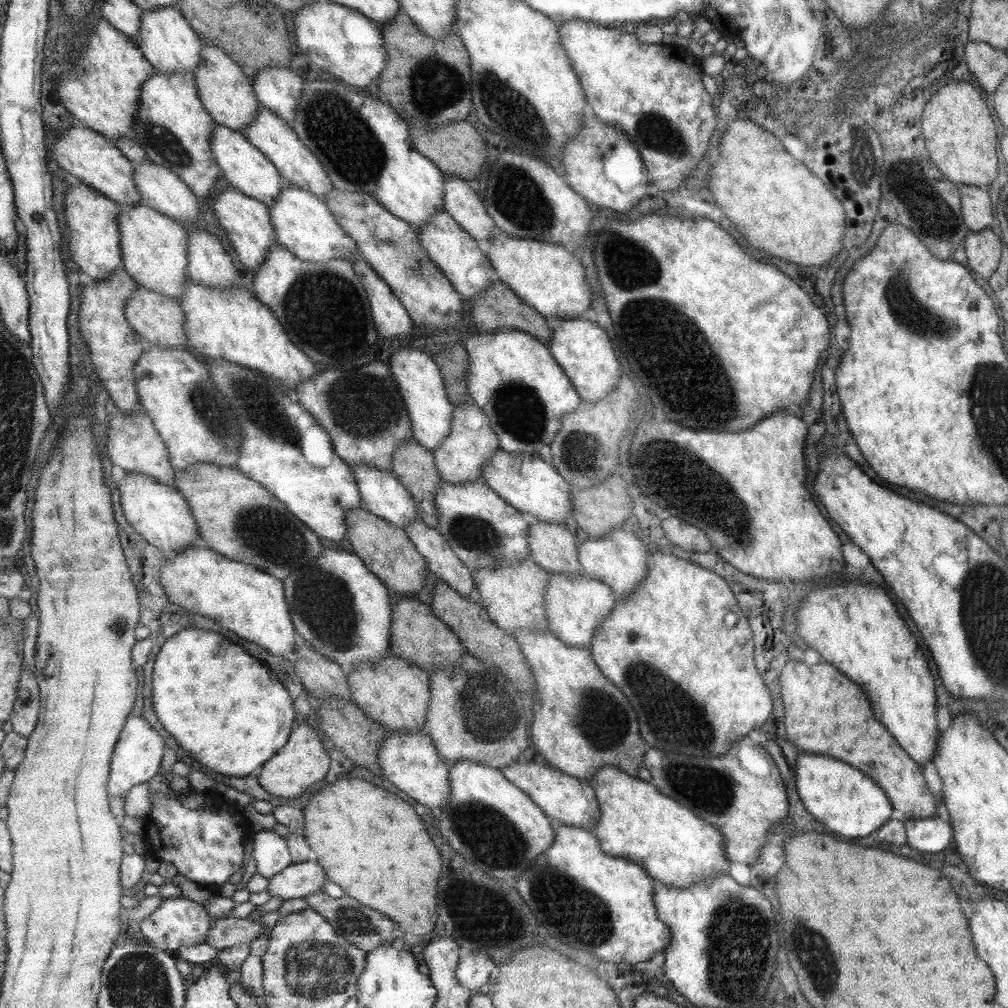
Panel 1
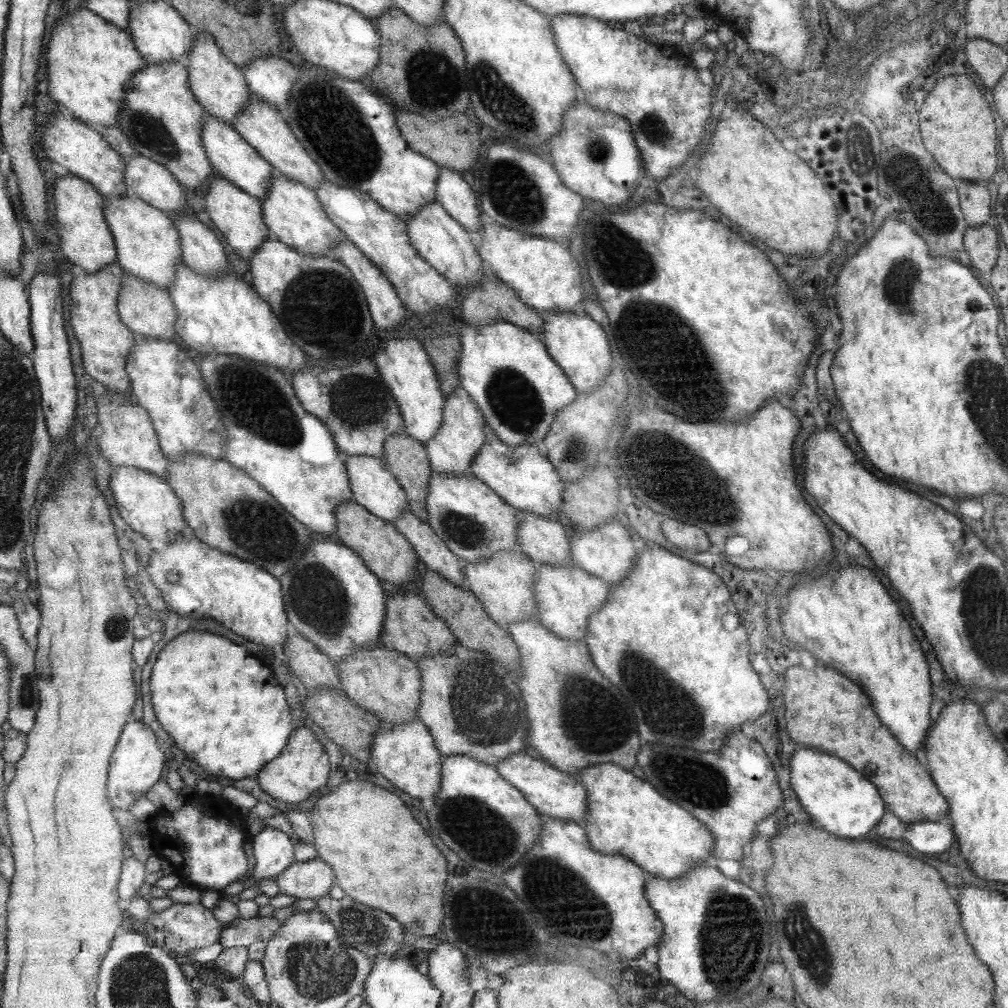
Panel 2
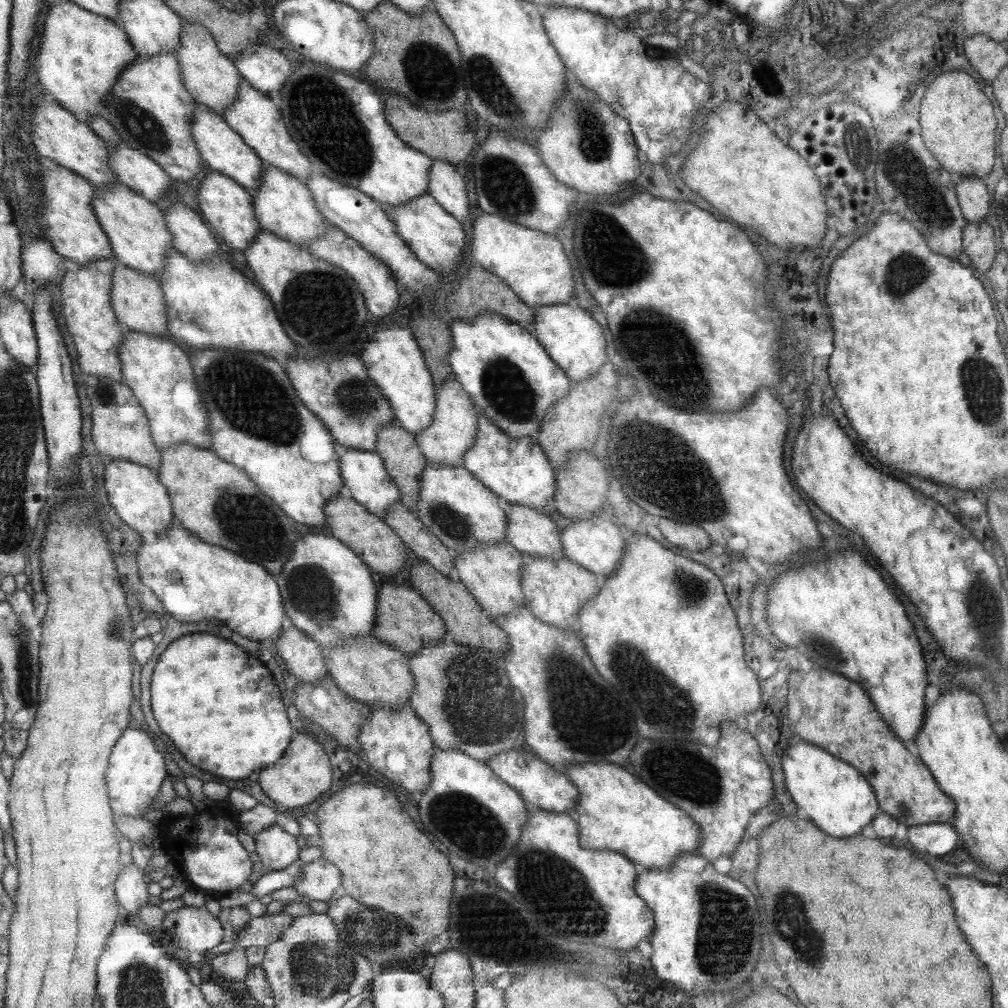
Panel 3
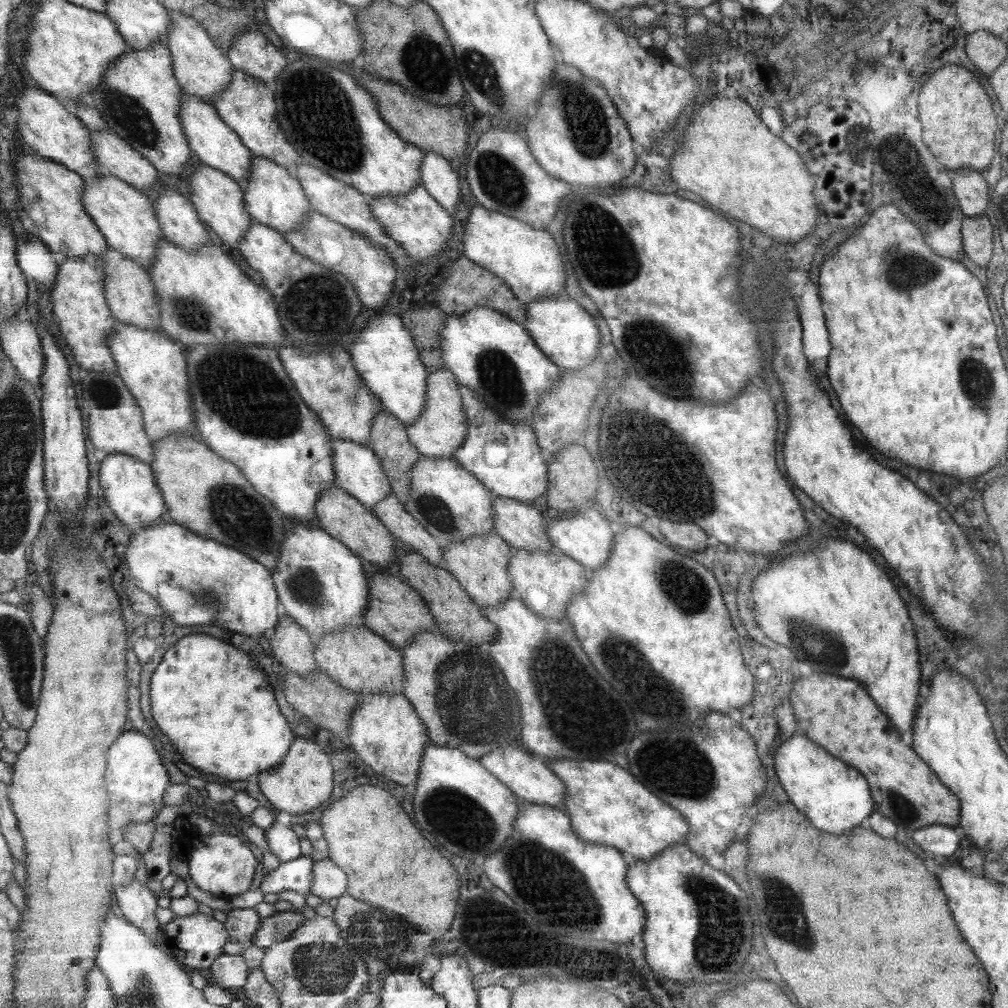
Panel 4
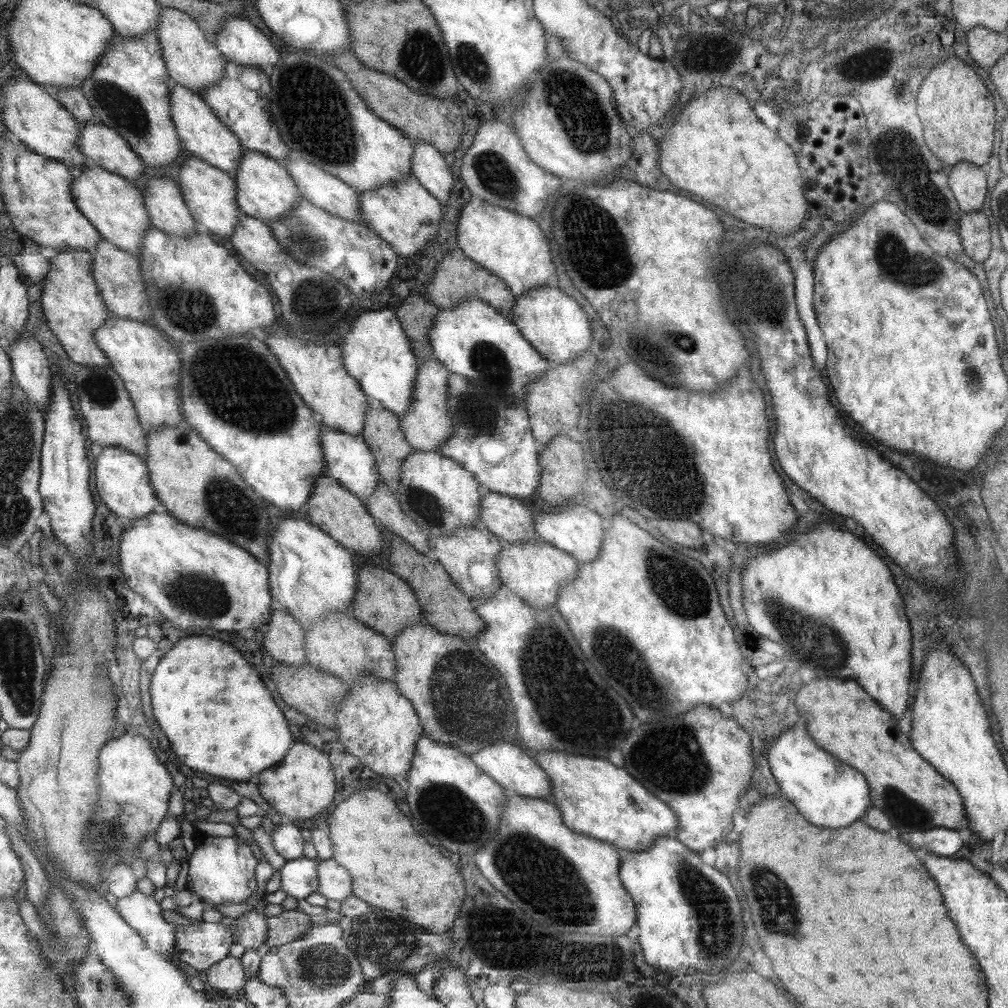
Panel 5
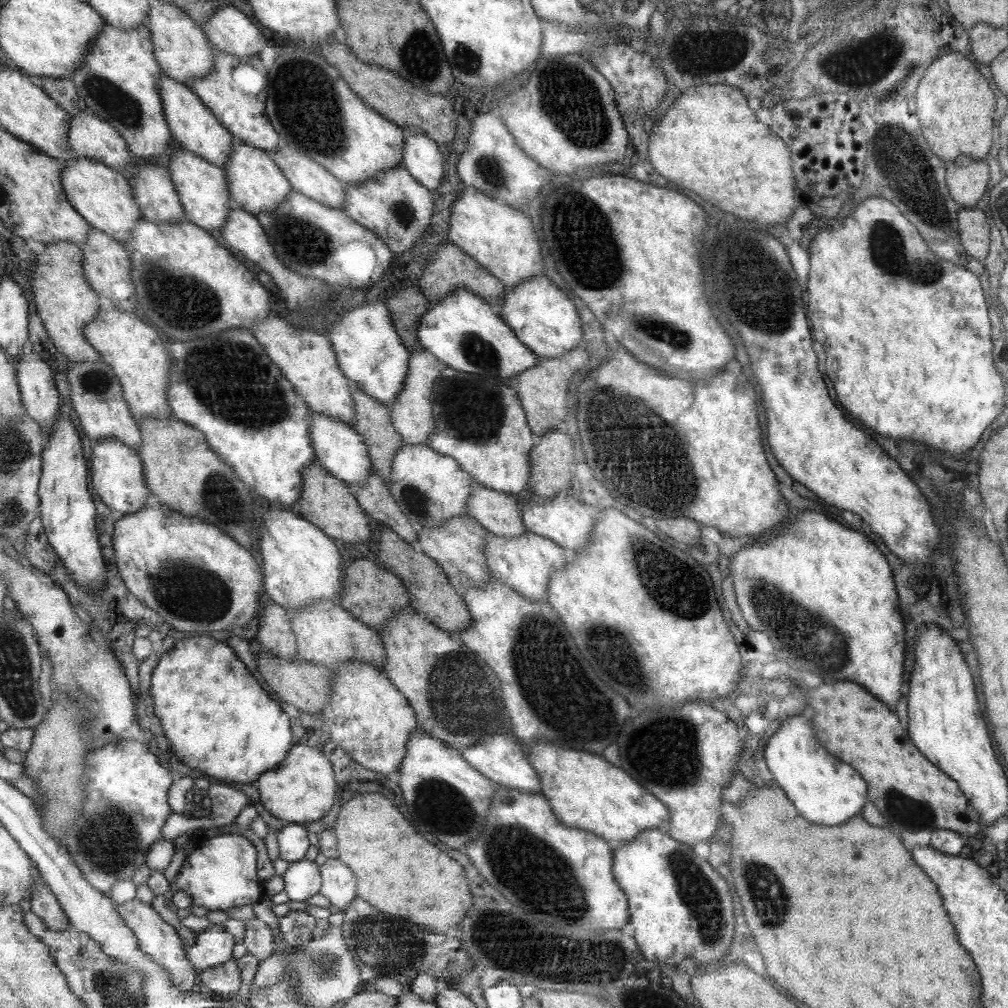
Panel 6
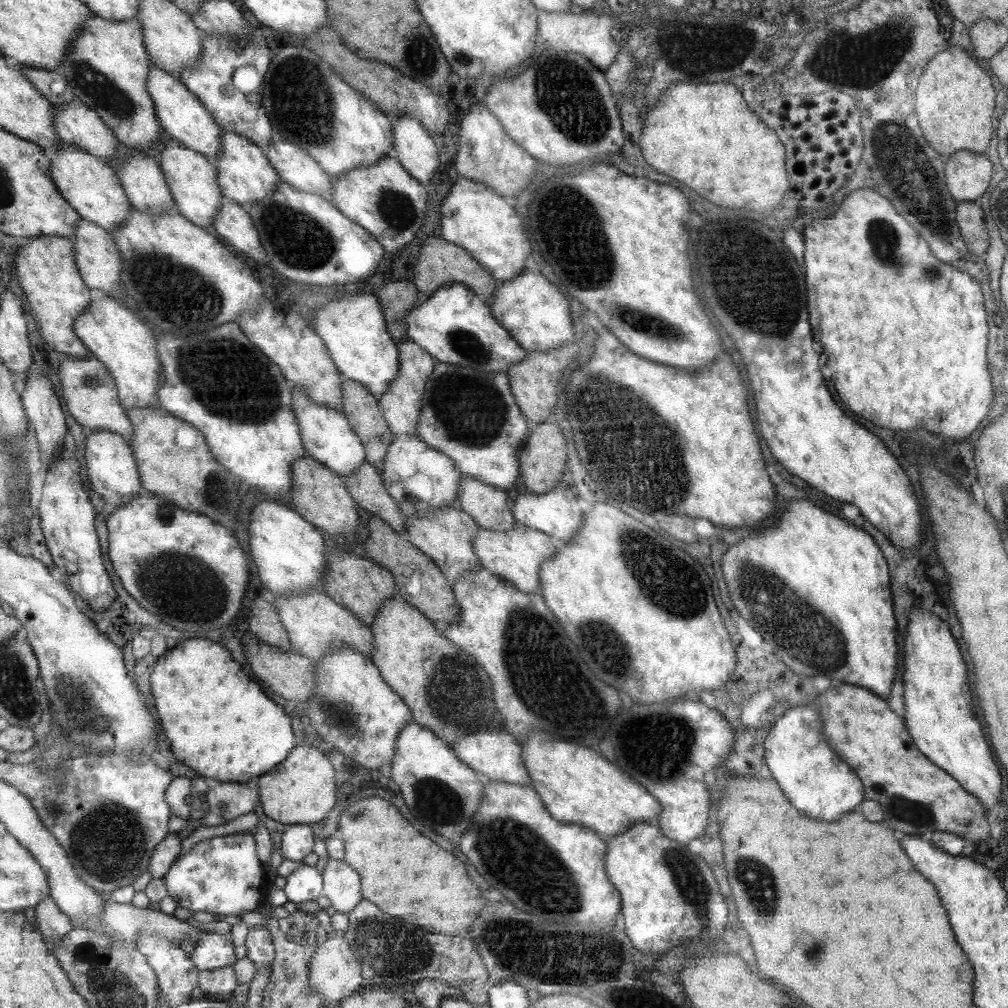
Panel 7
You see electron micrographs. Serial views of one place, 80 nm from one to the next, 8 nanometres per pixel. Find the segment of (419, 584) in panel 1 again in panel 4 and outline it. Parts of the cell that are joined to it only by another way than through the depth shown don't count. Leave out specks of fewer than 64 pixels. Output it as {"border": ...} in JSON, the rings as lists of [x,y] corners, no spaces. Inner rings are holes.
{"border":[[[334,485],[325,492],[317,503],[317,516],[315,524],[319,524],[319,528],[348,545],[357,556],[386,569],[391,566],[392,561],[397,563],[398,558],[395,554],[397,546],[395,546],[393,533],[374,512],[368,510],[360,501],[357,501],[356,497],[344,489]]]}

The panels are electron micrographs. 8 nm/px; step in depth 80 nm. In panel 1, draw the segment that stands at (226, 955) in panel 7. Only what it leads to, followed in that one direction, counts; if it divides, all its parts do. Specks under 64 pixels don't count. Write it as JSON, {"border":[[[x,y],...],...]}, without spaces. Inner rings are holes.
{"border":[[[187,897],[163,898],[159,910],[155,910],[143,923],[140,924],[141,933],[145,941],[162,951],[176,953],[181,947],[205,944],[209,929],[213,928],[215,919],[207,913],[205,907]]]}

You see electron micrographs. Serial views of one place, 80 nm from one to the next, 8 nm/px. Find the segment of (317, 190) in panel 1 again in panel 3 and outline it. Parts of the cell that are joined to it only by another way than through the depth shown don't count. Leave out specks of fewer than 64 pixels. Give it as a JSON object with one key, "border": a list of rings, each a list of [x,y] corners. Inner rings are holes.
{"border":[[[242,76],[240,96],[238,96],[237,102],[232,104],[230,109],[225,112],[225,119],[244,137],[245,142],[256,150],[256,153],[266,164],[272,164],[305,181],[314,173],[313,164],[300,150],[293,135],[288,132],[284,116],[281,116],[282,112],[275,102],[277,102],[275,98],[253,88],[250,82]]]}

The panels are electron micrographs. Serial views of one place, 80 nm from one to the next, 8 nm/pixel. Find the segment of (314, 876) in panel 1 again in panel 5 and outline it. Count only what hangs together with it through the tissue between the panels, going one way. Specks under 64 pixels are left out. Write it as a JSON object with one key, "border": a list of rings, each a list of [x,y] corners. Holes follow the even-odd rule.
{"border":[[[334,859],[321,860],[318,872],[320,876],[318,892],[329,900],[342,903],[349,895],[353,895],[351,874]]]}

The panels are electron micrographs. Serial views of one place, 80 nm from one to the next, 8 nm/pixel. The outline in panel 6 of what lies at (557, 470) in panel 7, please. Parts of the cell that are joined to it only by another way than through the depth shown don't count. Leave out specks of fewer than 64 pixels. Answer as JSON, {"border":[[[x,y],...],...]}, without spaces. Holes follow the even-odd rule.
{"border":[[[551,428],[549,433],[539,437],[530,455],[532,476],[528,486],[531,487],[535,499],[551,499],[564,492],[573,491],[569,484],[574,466],[575,444],[566,434]]]}

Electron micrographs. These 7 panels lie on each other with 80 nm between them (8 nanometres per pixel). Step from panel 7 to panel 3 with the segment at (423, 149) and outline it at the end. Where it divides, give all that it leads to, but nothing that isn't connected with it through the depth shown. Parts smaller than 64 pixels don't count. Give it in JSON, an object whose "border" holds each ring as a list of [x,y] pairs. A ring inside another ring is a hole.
{"border":[[[434,160],[432,166],[432,178],[430,178],[429,194],[437,199],[437,202],[457,217],[463,224],[471,218],[471,200],[467,192],[467,182],[463,176],[445,160]]]}

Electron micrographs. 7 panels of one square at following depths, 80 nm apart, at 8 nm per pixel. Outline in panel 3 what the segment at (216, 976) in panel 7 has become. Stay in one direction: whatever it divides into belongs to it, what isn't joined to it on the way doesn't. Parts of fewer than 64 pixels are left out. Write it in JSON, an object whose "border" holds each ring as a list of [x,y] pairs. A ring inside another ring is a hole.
{"border":[[[235,947],[229,952],[214,958],[207,971],[217,973],[229,982],[246,982],[251,964],[248,961],[248,949]]]}

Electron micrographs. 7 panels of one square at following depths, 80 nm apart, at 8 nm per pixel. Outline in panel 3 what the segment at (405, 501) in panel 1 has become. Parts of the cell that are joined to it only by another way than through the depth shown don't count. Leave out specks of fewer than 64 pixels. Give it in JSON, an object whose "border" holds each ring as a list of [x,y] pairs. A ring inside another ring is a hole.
{"border":[[[346,447],[346,451],[340,457],[340,461],[345,482],[344,492],[357,501],[358,504],[364,505],[369,509],[369,512],[385,518],[390,513],[393,504],[402,501],[400,488],[385,466],[384,458],[378,452]]]}

